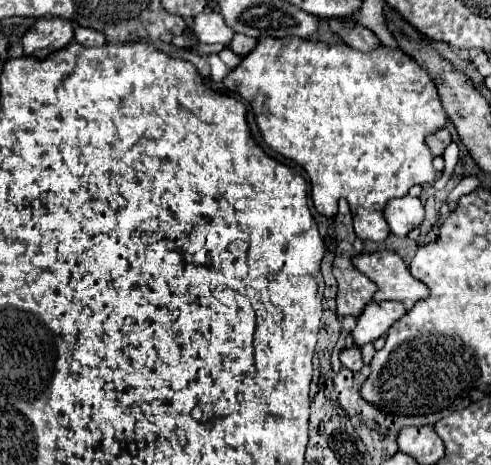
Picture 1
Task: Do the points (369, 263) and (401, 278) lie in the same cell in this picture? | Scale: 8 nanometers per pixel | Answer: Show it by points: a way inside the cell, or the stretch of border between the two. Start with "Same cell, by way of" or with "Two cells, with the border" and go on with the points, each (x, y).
Same cell, by way of (382, 278)

